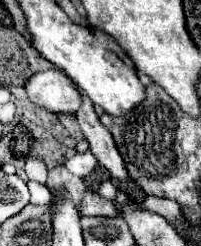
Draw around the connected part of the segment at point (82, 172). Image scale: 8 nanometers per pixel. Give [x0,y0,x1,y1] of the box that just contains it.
[64,151,96,177]

